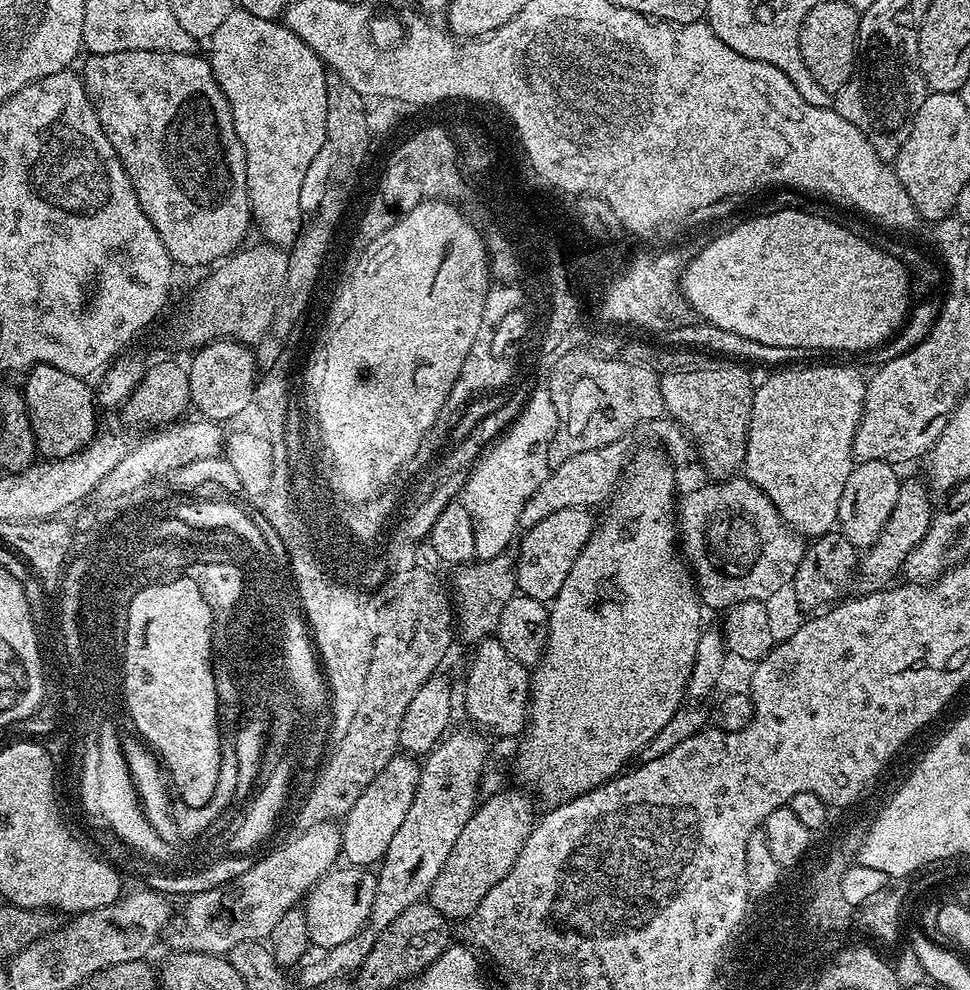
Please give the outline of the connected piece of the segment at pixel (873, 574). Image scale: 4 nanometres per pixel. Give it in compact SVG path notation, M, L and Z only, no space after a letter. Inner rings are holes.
M901 479L898 502L894 502L894 514L890 514L882 534L878 534L878 538L867 548L859 561L859 575L873 580L876 583L873 585L884 586L895 581L892 579L901 575L910 550L914 550L914 546L918 546L918 542L926 538L926 530L930 530L934 507L932 508L932 500L928 497L929 485L923 479L920 480Z

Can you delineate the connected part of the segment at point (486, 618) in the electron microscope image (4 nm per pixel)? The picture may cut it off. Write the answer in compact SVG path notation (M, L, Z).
M493 554L488 560L455 565L451 572L450 599L459 639L460 636L464 640L472 640L471 642L489 639L495 633L506 602L510 602L510 598L518 592L513 557Z

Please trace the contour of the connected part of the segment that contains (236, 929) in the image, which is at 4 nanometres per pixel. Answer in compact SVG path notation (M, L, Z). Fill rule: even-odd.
M335 823L305 828L299 834L269 856L261 855L254 866L245 868L231 884L191 893L185 899L188 901L180 921L176 920L167 933L169 949L224 956L239 943L268 938L282 914L297 907L313 886L337 867L342 856L340 829Z

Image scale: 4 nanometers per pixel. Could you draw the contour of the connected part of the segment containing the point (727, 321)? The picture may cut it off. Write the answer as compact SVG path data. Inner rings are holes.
M790 208L781 212L765 211L765 216L756 216L753 220L741 219L736 229L714 238L704 250L697 254L683 270L680 277L680 289L688 300L690 307L701 321L711 327L721 328L731 336L741 336L754 342L762 342L762 346L782 346L783 348L821 348L824 352L864 352L867 348L876 348L884 344L904 324L908 316L908 299L912 296L913 277L909 265L899 256L892 256L877 248L870 240L863 240L852 234L850 230L828 221L826 218L815 217L804 212L803 208Z

